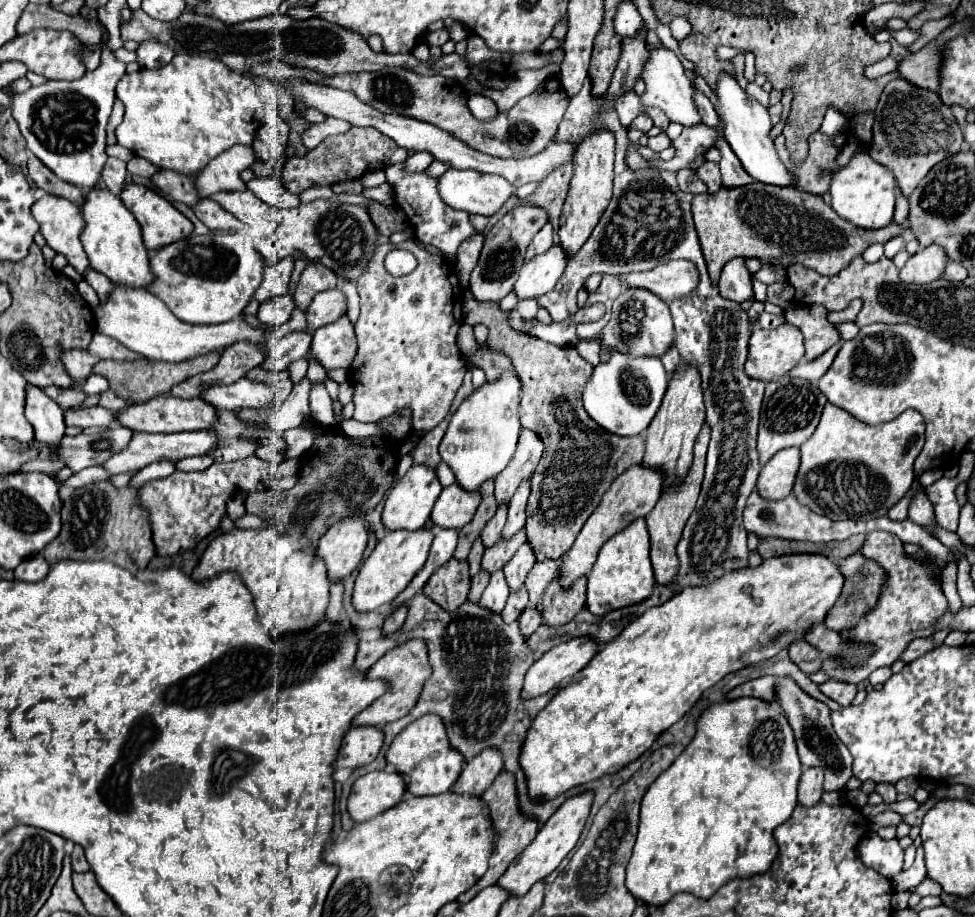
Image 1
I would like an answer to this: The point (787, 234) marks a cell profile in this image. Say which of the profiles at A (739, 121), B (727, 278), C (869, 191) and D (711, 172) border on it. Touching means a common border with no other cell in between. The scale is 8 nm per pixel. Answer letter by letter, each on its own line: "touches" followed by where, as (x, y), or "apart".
A: touches (770, 183)
B: touches (725, 263)
C: touches (853, 223)
D: touches (714, 191)

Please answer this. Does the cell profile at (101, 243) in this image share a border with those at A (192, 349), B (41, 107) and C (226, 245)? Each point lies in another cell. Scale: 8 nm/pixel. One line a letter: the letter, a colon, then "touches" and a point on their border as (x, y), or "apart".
A: touches (128, 284)
B: touches (93, 186)
C: touches (150, 270)

